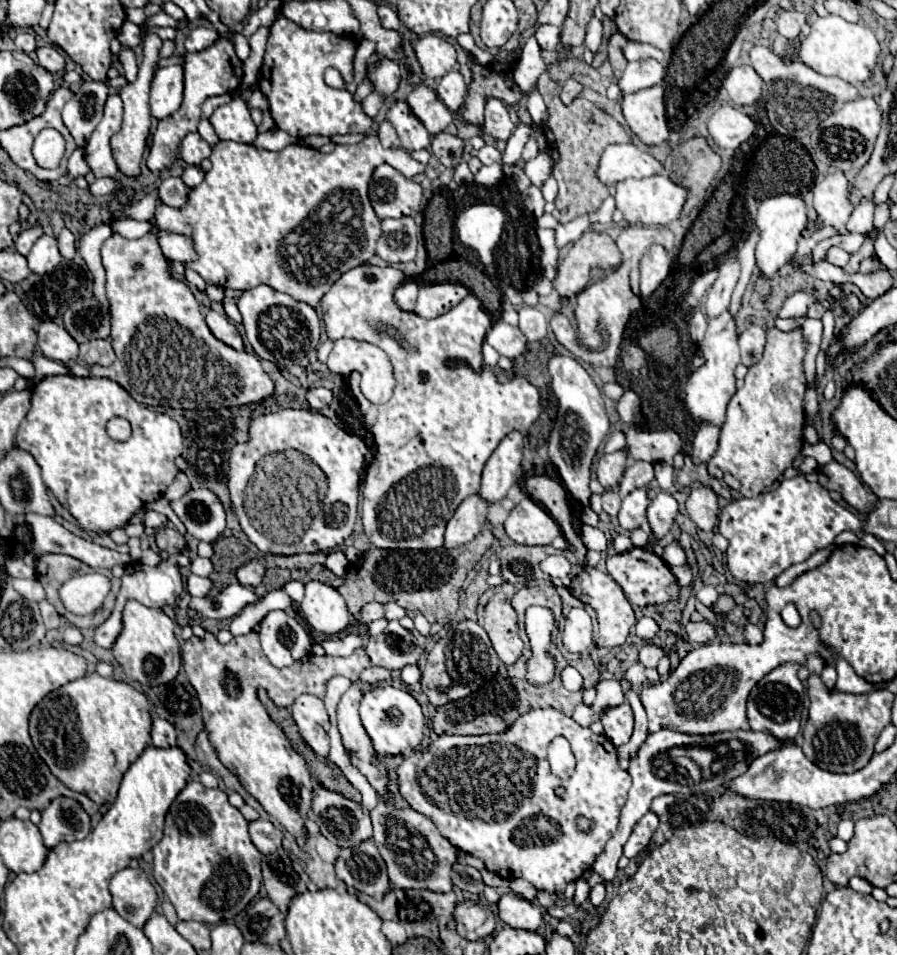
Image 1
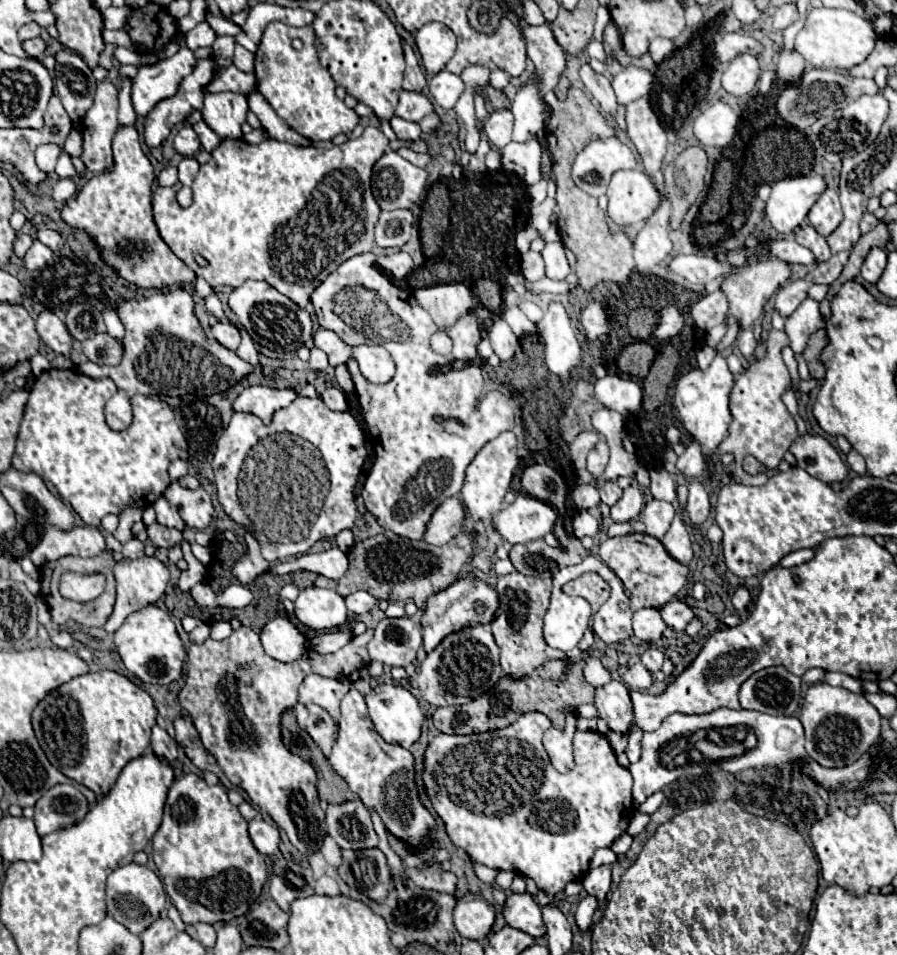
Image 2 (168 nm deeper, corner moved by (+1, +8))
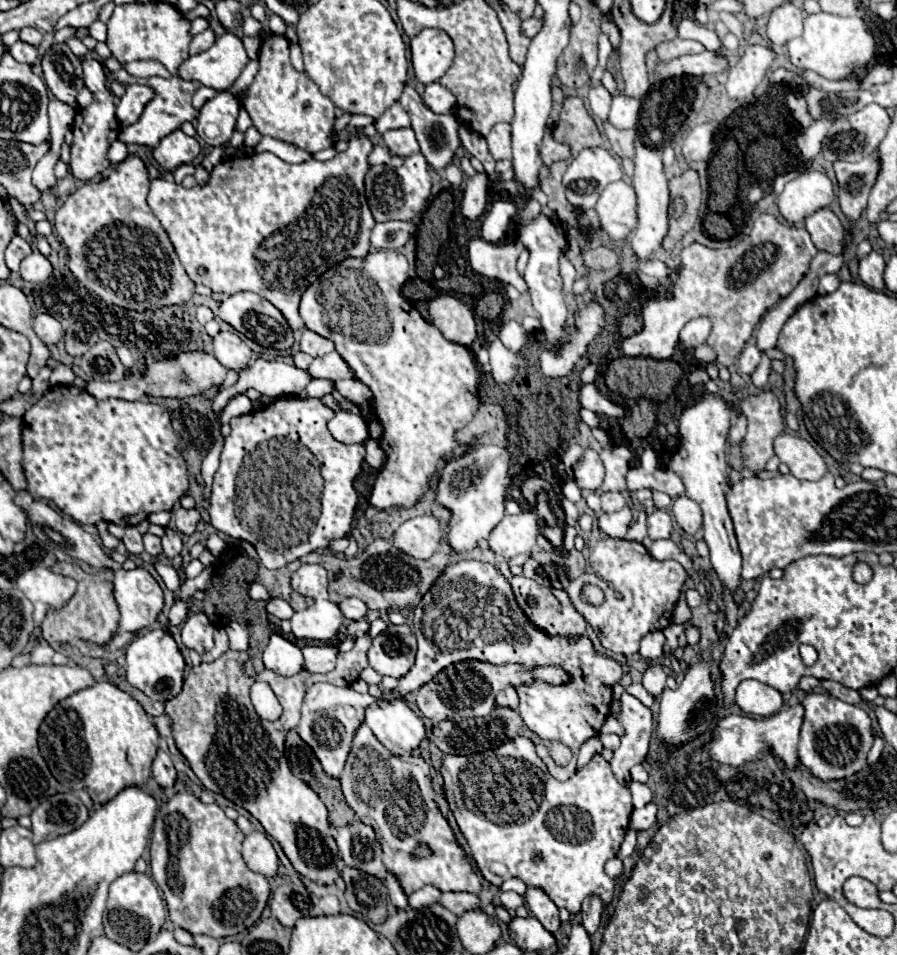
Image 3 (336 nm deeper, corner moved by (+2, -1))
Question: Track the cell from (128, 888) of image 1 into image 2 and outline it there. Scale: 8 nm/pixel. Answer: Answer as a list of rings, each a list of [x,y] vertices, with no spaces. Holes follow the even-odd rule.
[[[129,863],[117,867],[107,879],[107,915],[117,919],[117,923],[125,925],[133,935],[141,935],[153,921],[157,921],[159,913],[165,909],[167,897],[163,891],[163,883],[159,877],[145,865]]]

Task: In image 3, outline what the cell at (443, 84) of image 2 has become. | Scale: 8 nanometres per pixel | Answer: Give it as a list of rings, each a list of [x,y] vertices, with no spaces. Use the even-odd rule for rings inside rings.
[[[432,82],[426,86],[424,102],[436,114],[452,114],[456,106],[456,96],[448,88],[444,88],[440,82]]]

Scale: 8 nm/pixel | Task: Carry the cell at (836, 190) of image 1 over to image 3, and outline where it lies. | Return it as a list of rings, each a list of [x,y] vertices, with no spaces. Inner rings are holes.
[[[820,208],[806,218],[806,230],[812,236],[812,242],[818,250],[840,252],[844,242],[844,226],[830,208]]]

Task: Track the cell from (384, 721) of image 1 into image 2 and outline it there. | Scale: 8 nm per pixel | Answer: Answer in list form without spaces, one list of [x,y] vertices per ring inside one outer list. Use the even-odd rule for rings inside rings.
[[[383,685],[383,687],[375,687],[367,697],[367,709],[369,709],[369,717],[377,729],[377,733],[387,741],[387,743],[395,743],[401,747],[411,747],[419,735],[421,735],[421,727],[423,727],[423,713],[419,707],[419,701],[415,699],[413,693],[409,693],[405,687],[399,685]]]

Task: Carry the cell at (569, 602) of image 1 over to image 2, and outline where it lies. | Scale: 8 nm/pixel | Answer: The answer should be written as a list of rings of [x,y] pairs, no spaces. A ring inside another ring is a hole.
[[[515,571],[509,575],[501,575],[497,579],[497,591],[499,591],[499,611],[491,627],[493,637],[501,647],[501,667],[505,677],[525,679],[533,675],[535,669],[547,659],[567,657],[567,653],[549,647],[543,639],[543,613],[547,611],[547,599],[551,593],[549,581],[521,575]]]

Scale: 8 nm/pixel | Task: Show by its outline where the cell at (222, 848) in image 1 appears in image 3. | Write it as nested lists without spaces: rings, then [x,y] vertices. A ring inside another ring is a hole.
[[[178,792],[160,808],[152,830],[150,864],[152,878],[164,892],[170,920],[176,926],[188,930],[194,936],[206,934],[212,938],[224,938],[246,930],[260,918],[270,896],[270,884],[262,874],[252,872],[246,866],[242,858],[242,840],[244,832],[234,820],[224,814],[224,810],[216,802],[204,804],[190,792]]]

